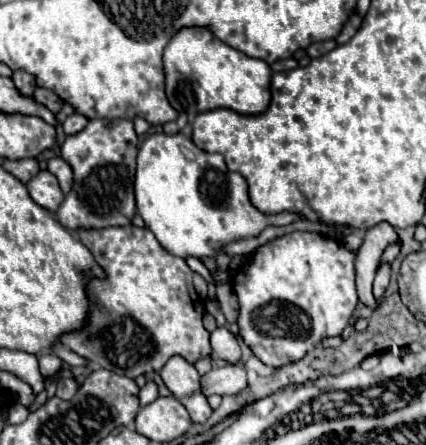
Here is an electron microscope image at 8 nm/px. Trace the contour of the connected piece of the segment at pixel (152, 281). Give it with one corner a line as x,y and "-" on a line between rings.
134,224
126,226
110,226
110,228
78,228
74,234
80,242
92,252
96,264
104,270
104,278
90,278
86,282
88,296
88,318
86,322
72,332
64,332
60,342
68,346
72,352
82,356
94,368
106,368
118,372
122,376
136,378
146,372
160,370
162,364
174,354
186,356
192,364
210,354
210,334
202,326
204,316
204,300
196,294
192,286
192,270
186,260
166,252
156,236
148,228
138,228

